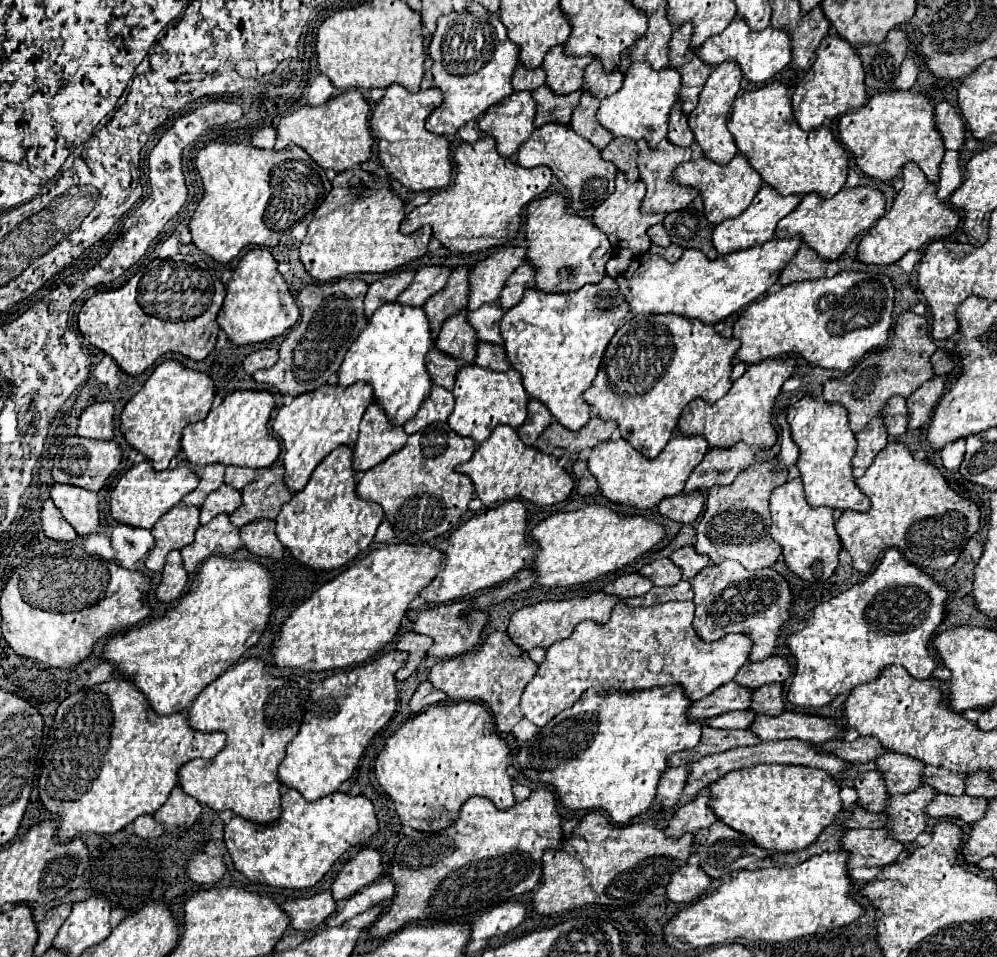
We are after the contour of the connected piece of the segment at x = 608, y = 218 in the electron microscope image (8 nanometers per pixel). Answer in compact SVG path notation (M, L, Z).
M618 172L616 176L616 190L612 196L608 196L604 200L604 204L600 204L592 216L592 222L604 232L608 234L610 242L614 248L630 248L634 254L642 254L650 248L650 240L646 230L658 222L662 222L668 214L646 214L640 212L640 202L646 196L646 184L642 180L630 182L624 172Z

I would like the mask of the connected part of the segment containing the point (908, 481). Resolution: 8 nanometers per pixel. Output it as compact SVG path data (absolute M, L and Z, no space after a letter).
M904 442L886 444L886 448L876 456L876 460L864 472L864 476L856 480L856 484L870 498L872 506L868 512L846 510L842 514L842 518L836 522L836 530L842 538L844 548L852 556L854 570L858 570L860 574L868 574L874 568L874 564L884 548L898 548L910 564L922 566L922 568L932 568L932 570L946 570L958 560L958 554L962 552L964 544L980 528L978 504L960 496L956 490L952 490L948 480L942 476L942 472L932 462L914 458Z

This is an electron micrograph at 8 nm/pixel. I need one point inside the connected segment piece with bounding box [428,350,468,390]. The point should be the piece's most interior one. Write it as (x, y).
(443, 369)

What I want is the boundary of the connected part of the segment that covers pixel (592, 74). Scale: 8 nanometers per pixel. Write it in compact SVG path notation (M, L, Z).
M594 58L586 68L582 90L590 90L594 96L598 96L602 100L604 96L610 96L616 90L620 90L622 82L624 82L622 72L618 72L618 70L604 72L604 66L600 64L600 60Z

